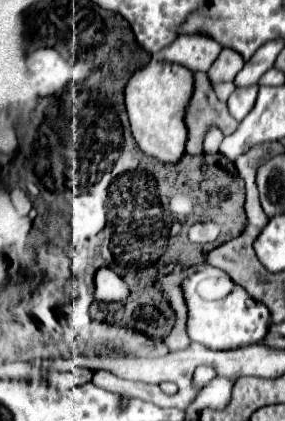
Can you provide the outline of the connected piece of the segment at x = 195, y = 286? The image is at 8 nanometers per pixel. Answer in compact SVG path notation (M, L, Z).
M203 267L189 273L181 281L183 299L187 305L187 335L191 341L203 343L211 349L231 349L247 343L259 343L267 335L269 311L263 303L251 299L243 287L235 285L225 271Z

